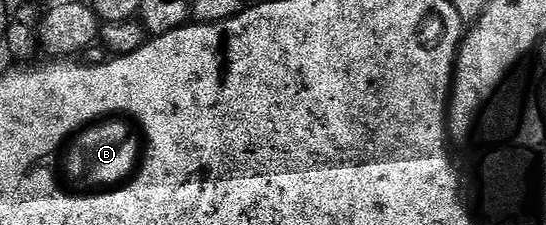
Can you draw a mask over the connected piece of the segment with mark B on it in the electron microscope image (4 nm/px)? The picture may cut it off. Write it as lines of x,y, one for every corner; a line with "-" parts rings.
108,108
98,119
88,118
83,127
62,140
43,159
43,169
48,171
53,184
64,194
71,194
76,201
90,199
103,202
116,194
131,189
129,183
135,177
135,159
143,157
139,137
147,131
145,119
138,112

